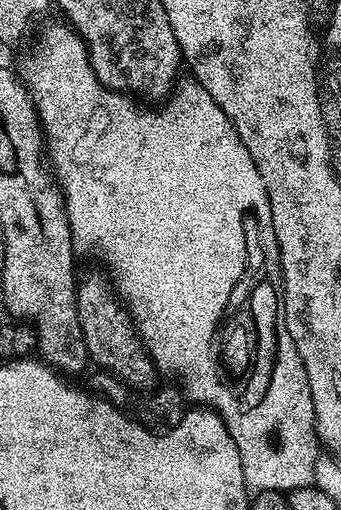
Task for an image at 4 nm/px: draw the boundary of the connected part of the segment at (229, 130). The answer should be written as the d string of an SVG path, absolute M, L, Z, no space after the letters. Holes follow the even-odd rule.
M59 21L55 27L50 27L38 39L38 44L29 52L32 56L32 65L24 65L24 82L32 83L29 91L34 108L38 110L38 119L42 123L42 134L46 140L48 163L52 168L52 174L58 181L58 187L62 190L66 201L66 216L72 233L75 252L87 251L98 259L106 262L105 270L116 288L116 294L122 300L125 308L138 328L138 336L142 338L142 344L150 354L155 368L166 375L171 375L183 396L191 399L191 404L201 405L215 411L228 425L228 433L232 433L232 441L240 449L240 461L244 469L244 481L251 492L277 491L289 493L297 487L309 487L314 482L314 466L320 454L318 441L318 428L314 425L314 402L312 401L312 389L308 385L308 373L304 370L304 361L300 361L300 353L292 341L292 337L286 337L286 343L280 343L282 335L272 335L266 341L254 341L254 359L248 361L246 369L224 369L218 371L219 356L216 354L216 336L223 330L226 323L226 313L236 311L236 303L232 301L232 295L236 291L236 277L240 271L240 263L257 265L267 259L266 251L262 251L262 231L258 225L270 227L272 223L272 209L268 201L268 193L264 189L264 181L256 169L256 161L252 161L252 153L240 141L232 121L212 101L212 93L204 89L197 79L186 77L175 86L168 98L161 104L159 111L145 111L143 104L137 98L121 91L110 91L106 87L34 87L34 77L38 69L62 69L60 65L78 65L80 69L74 69L74 81L82 81L82 69L92 69L90 54L86 51L86 42L81 39L77 31L65 22ZM220 375L236 377L236 383L222 383Z

